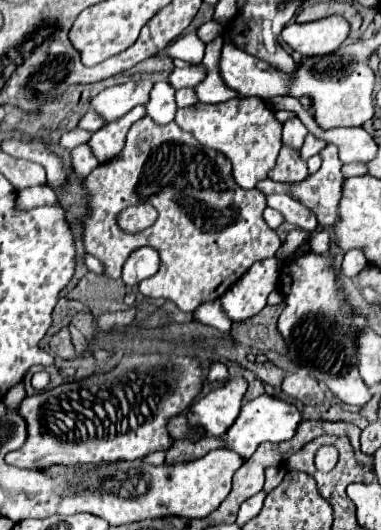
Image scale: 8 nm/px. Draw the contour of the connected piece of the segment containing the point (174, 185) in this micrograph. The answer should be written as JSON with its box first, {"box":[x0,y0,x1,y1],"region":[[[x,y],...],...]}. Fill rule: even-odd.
{"box":[81,116,283,312],"region":[[[147,116],[137,120],[127,132],[127,142],[123,150],[109,162],[97,166],[91,176],[83,180],[81,188],[85,190],[87,200],[87,212],[83,218],[83,244],[89,254],[103,262],[103,274],[107,278],[117,278],[123,262],[133,250],[141,246],[151,246],[159,252],[161,266],[155,276],[139,282],[139,292],[147,298],[169,298],[183,312],[191,312],[203,302],[221,298],[223,292],[233,282],[237,282],[247,272],[247,268],[251,268],[251,264],[255,264],[257,260],[273,258],[283,244],[277,232],[271,230],[261,216],[267,206],[265,196],[257,188],[243,190],[241,186],[237,186],[231,176],[231,162],[217,150],[201,146],[175,122],[157,126]],[[145,202],[155,206],[155,210],[159,212],[157,222],[137,234],[123,232],[117,222],[119,212]]]}

